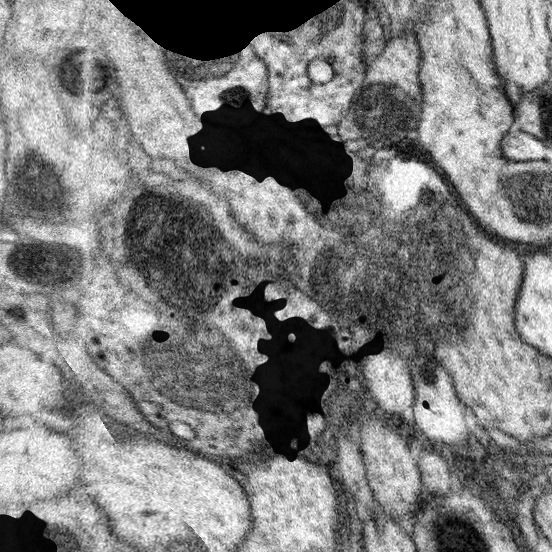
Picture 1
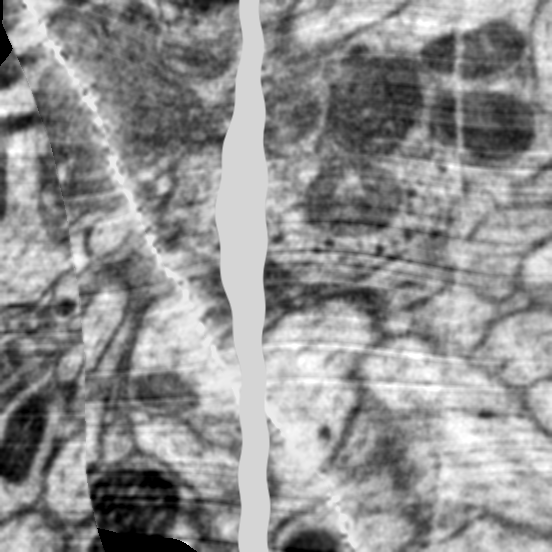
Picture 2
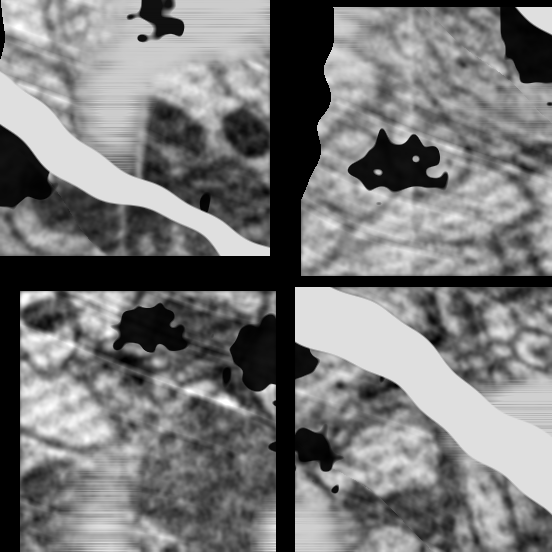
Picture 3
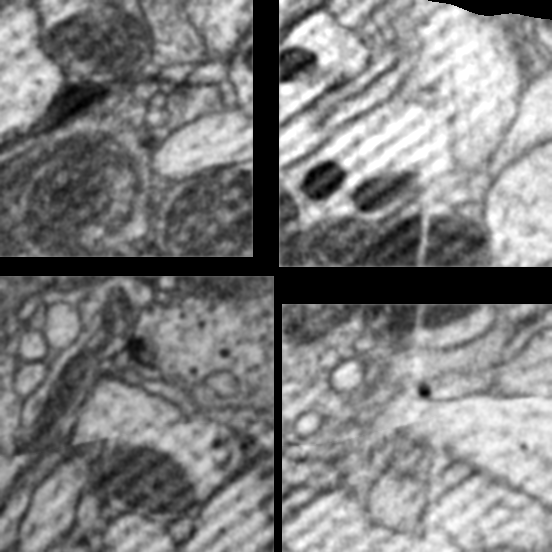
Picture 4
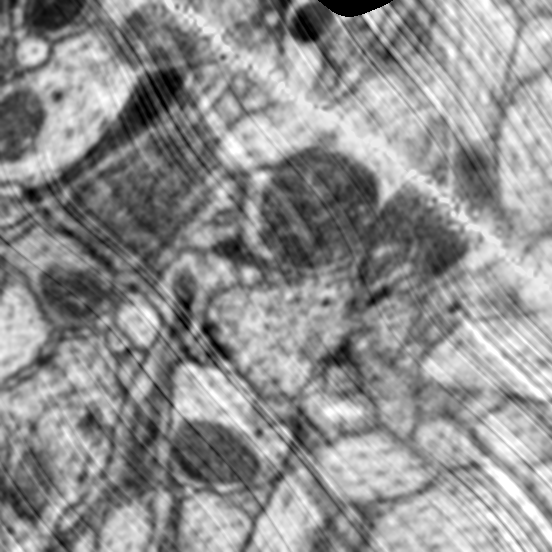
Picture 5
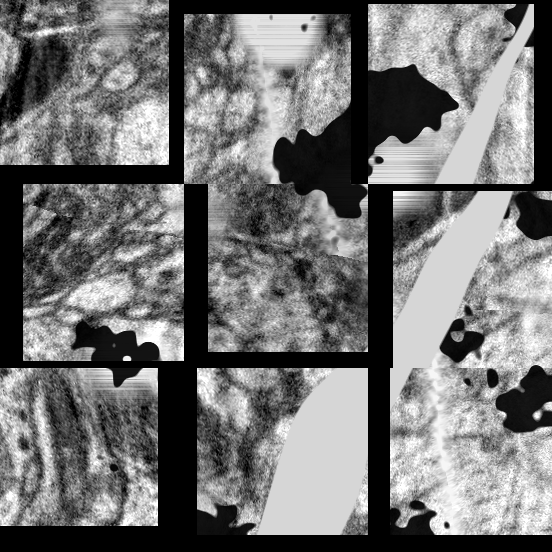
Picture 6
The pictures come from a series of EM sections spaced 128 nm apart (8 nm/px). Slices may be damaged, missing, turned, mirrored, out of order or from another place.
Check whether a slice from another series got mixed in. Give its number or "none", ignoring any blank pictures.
none

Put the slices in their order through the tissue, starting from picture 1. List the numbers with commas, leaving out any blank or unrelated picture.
1, 2, 3, 4, 5, 6

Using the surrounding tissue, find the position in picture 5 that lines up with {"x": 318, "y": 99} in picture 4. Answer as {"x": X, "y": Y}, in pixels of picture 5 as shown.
{"x": 339, "y": 55}

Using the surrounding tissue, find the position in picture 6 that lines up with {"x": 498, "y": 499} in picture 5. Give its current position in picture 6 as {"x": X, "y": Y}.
{"x": 519, "y": 457}

